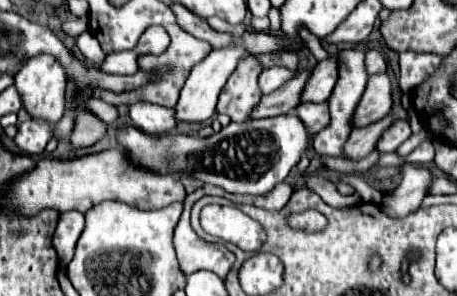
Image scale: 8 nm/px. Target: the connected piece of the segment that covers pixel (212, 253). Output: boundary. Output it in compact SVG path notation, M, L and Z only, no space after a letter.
M202 189L190 193L184 199L184 213L174 229L176 255L180 261L180 267L186 275L200 271L200 269L208 269L224 279L228 275L228 271L232 269L234 255L226 249L220 249L218 245L210 245L208 241L200 239L190 227L190 209L200 197L202 197Z

